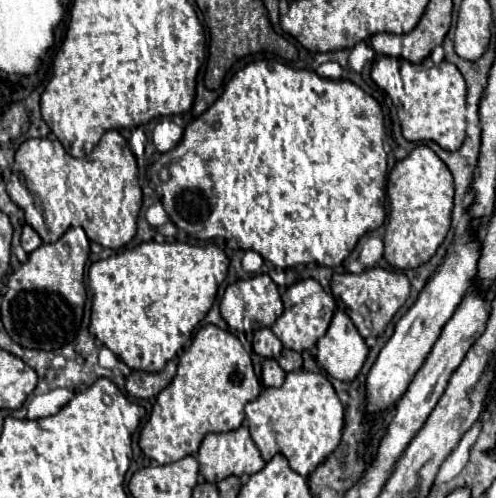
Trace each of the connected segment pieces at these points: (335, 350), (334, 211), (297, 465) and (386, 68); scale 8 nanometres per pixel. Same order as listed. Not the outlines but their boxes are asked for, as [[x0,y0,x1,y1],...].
[[316,309,368,381],[150,59,387,267],[246,369,344,477],[372,55,466,151]]

